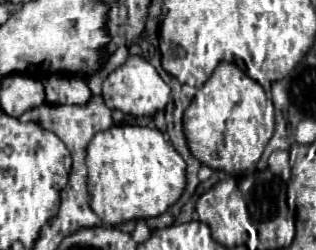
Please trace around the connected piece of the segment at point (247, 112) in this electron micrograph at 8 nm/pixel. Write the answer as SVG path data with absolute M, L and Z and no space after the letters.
M221 62L211 78L197 88L195 98L183 114L183 130L191 154L211 170L243 174L255 166L275 129L275 110L263 88L235 64Z

